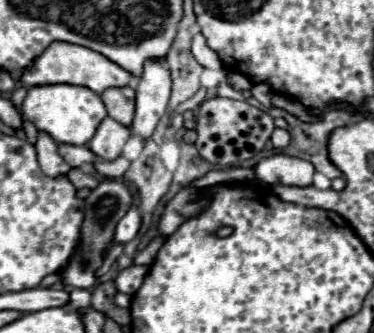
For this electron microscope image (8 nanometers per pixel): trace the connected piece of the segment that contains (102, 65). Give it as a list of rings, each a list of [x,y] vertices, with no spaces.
[[[52,42],[40,58],[36,58],[34,66],[22,74],[22,84],[26,86],[42,86],[42,84],[78,84],[86,86],[96,94],[102,94],[108,88],[122,88],[132,82],[132,74],[110,62],[106,56],[68,42]]]

